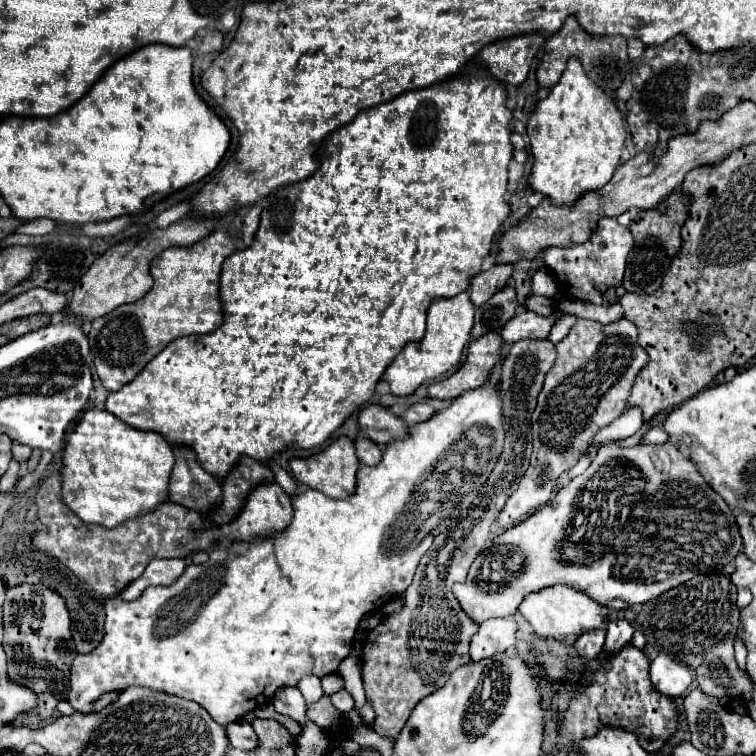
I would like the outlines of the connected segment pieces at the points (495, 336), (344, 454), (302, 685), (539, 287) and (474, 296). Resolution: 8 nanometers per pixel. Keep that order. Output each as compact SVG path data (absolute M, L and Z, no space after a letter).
M486 333L484 337L478 337L468 347L468 359L466 363L450 377L430 385L430 397L432 399L456 399L464 391L478 389L484 385L484 381L490 377L496 363L500 363L500 351L502 351L502 337L500 333Z
M348 437L336 439L328 449L324 449L318 455L312 455L308 459L292 459L290 461L290 471L300 483L304 483L310 489L320 491L332 499L344 499L356 491L356 471L358 469L360 469L360 459L356 455L354 441Z
M304 677L304 681L298 683L298 689L300 689L300 693L304 695L304 699L306 699L308 705L310 705L310 703L316 703L316 701L324 695L318 677Z
M540 269L534 273L534 277L532 277L532 293L534 295L544 295L544 297L554 299L556 291L558 291L558 285L548 269Z
M494 265L488 271L478 273L470 283L470 299L474 305L486 303L494 293L506 287L512 275L512 265Z

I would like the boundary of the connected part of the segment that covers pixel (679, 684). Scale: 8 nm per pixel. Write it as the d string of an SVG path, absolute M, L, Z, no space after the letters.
M660 653L650 665L652 685L666 697L680 697L692 683L688 667L676 663L672 657Z

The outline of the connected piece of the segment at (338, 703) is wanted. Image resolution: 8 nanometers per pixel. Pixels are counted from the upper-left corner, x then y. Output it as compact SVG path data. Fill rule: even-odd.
M340 689L338 693L332 695L332 705L340 711L340 713L348 713L354 709L354 699L346 689Z

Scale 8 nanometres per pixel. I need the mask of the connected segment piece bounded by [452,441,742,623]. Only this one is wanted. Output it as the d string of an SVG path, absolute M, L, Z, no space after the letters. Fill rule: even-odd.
M610 441L598 447L590 467L580 477L562 487L526 521L498 535L492 545L476 557L468 579L452 585L452 593L460 601L464 613L476 623L490 617L510 617L518 611L520 601L528 593L554 585L568 585L582 591L598 605L610 609L628 609L688 583L694 575L728 565L740 553L740 547L742 537L734 513L674 443L618 447L616 441Z

